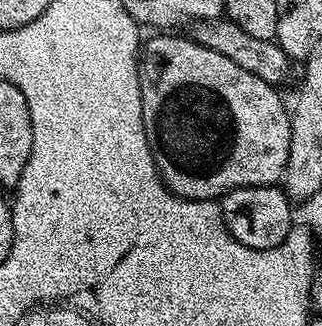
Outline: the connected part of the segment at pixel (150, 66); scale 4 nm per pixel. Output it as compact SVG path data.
M151 35L142 42L139 50L139 86L141 87L141 111L145 123L145 135L149 139L149 151L153 151L153 163L167 185L170 193L184 197L190 201L214 201L223 194L237 187L261 187L262 185L279 185L287 171L289 147L291 146L291 115L288 106L283 106L279 98L280 90L274 85L265 83L265 79L257 79L249 71L237 67L233 59L225 59L225 55L217 55L209 47L201 47L190 36L171 37L175 35Z

